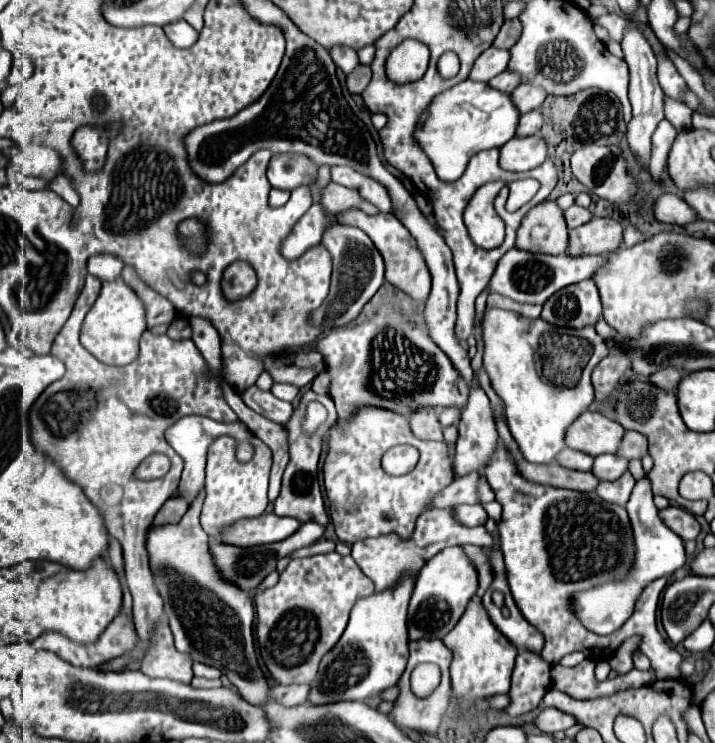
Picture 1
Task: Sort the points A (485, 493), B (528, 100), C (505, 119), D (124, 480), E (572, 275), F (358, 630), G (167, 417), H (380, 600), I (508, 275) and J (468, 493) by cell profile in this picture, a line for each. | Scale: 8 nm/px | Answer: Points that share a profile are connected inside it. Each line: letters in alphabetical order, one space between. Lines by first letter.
A
B
C
D G
E I
F H
J

